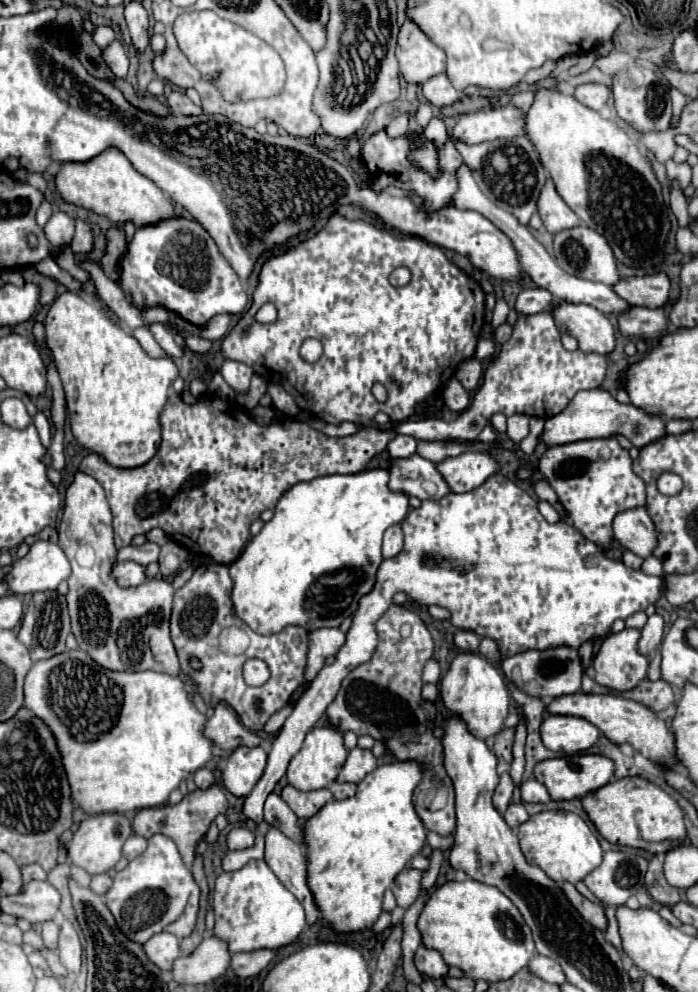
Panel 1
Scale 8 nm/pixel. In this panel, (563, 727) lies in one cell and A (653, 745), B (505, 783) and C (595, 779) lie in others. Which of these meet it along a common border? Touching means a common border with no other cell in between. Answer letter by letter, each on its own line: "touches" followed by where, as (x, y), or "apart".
A: touches (579, 717)
B: apart
C: touches (569, 754)

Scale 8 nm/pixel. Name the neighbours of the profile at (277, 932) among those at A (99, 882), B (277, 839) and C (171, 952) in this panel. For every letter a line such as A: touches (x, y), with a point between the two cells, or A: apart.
A: apart
B: touches (287, 889)
C: apart

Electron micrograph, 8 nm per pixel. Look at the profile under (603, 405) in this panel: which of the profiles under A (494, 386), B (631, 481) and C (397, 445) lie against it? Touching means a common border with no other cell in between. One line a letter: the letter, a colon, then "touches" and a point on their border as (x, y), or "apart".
A: touches (571, 399)
B: touches (581, 439)
C: apart

